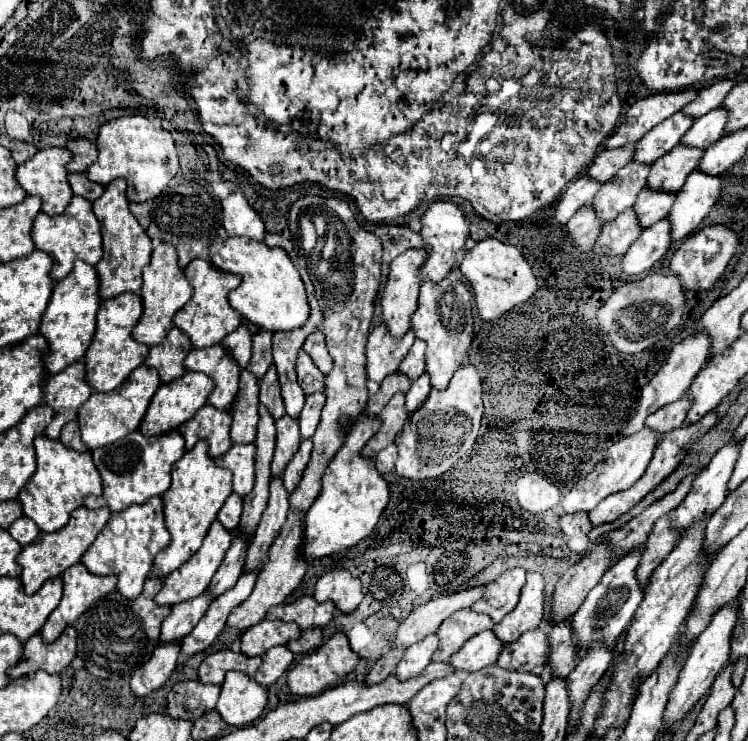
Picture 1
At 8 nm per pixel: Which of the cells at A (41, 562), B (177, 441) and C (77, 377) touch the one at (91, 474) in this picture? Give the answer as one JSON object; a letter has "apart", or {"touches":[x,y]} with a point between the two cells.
{"A":{"touches":[62,526]},"B":{"touches":[101,479]},"C":{"touches":[49,437]}}

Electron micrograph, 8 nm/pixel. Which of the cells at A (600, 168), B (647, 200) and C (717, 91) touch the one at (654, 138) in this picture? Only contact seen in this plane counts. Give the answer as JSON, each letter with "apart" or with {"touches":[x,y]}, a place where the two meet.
{"A":{"touches":[634,151]},"B":"apart","C":{"touches":[686,114]}}

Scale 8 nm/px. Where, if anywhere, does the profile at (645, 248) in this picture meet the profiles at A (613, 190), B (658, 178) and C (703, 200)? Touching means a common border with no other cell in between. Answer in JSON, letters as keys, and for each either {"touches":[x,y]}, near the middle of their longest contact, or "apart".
{"A":"apart","B":"apart","C":{"touches":[670,228]}}

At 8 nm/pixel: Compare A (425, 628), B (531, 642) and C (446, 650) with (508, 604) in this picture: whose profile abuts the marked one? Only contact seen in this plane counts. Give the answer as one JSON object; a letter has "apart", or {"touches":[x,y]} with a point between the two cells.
{"A":{"touches":[480,598]},"B":"apart","C":{"touches":[483,613]}}

